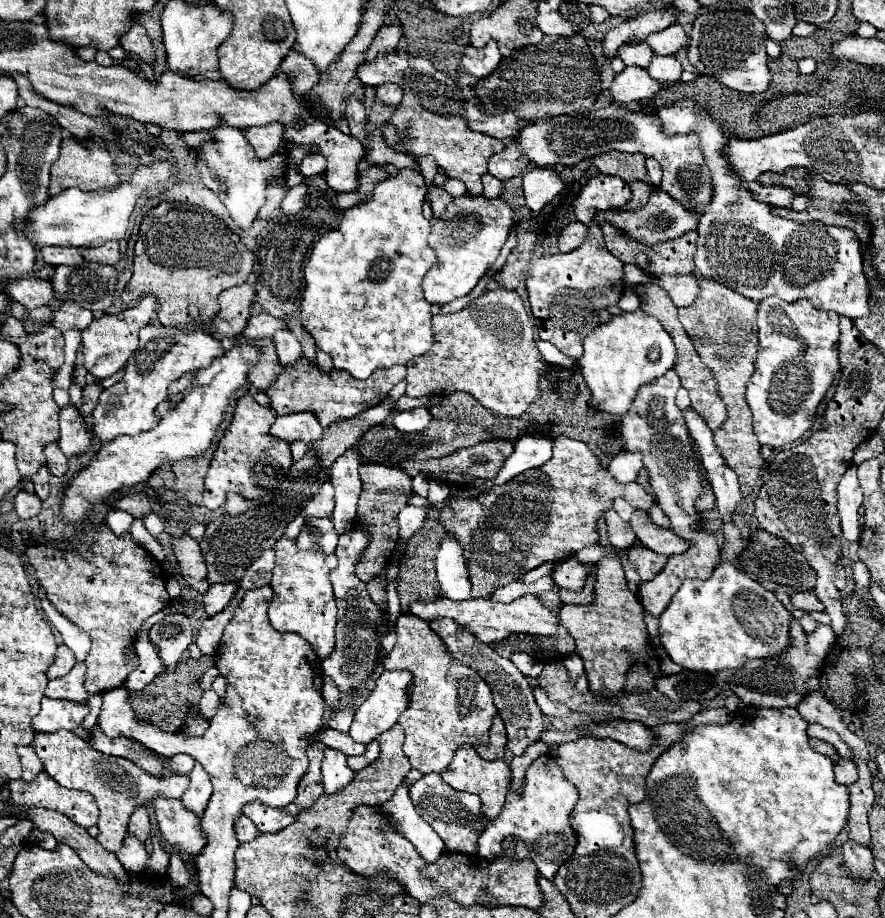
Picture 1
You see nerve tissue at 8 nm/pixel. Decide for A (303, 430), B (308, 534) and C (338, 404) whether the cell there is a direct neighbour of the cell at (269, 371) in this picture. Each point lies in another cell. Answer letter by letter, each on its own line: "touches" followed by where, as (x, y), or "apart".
A: apart
B: apart
C: touches (275, 380)

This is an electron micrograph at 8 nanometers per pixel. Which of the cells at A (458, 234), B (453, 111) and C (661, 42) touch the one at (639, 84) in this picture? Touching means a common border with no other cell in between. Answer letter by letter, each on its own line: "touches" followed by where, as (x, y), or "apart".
A: apart
B: apart
C: apart

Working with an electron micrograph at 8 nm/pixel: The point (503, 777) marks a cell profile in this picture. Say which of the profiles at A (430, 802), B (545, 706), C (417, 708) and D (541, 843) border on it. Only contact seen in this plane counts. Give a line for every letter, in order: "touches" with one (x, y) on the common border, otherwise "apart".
A: touches (467, 792)
B: apart
C: touches (453, 755)
D: touches (503, 805)

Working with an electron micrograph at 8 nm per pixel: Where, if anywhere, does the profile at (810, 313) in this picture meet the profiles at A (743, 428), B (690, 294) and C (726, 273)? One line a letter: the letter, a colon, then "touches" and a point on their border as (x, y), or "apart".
A: touches (751, 376)
B: apart
C: touches (800, 298)

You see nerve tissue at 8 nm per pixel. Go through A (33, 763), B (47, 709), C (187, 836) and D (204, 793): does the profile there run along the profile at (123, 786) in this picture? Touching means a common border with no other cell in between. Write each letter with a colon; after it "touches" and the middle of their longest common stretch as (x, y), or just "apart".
A: touches (37, 757)
B: touches (53, 732)
C: touches (165, 798)
D: touches (187, 786)

